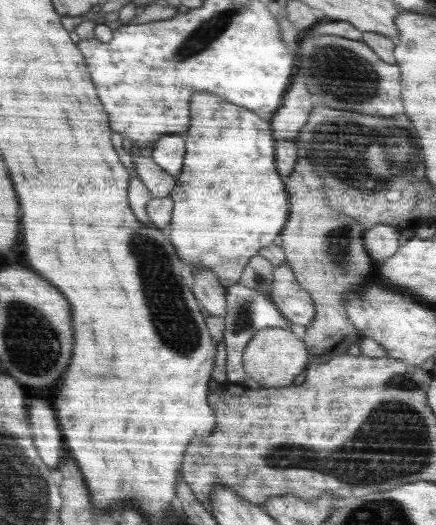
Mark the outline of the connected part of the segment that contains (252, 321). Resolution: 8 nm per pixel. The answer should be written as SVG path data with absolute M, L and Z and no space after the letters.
M241 282L234 283L226 288L226 315L224 315L225 331L224 342L226 344L226 374L228 383L242 383L246 379L244 369L244 350L249 346L249 341L254 337L254 334L266 328L280 327L290 328L290 323L284 319L282 311L278 311L276 303L271 297L266 297Z

